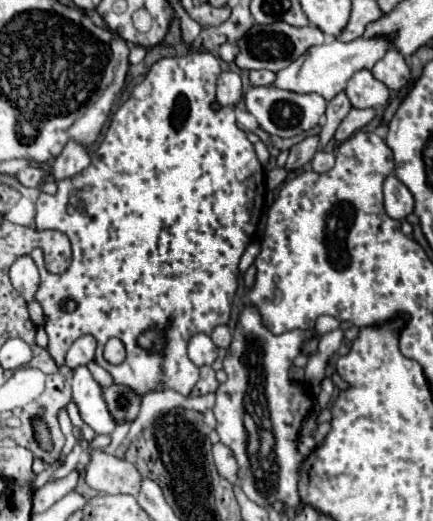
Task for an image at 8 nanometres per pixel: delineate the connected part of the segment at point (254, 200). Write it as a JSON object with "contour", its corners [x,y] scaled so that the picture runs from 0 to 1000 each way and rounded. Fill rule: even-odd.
{"contour":[[[453,98],[453,102],[434,102],[425,109],[393,109],[393,113],[360,117],[346,129],[346,136],[333,148],[333,155],[309,167],[309,175],[300,179],[300,190],[263,217],[259,236],[254,236],[254,244],[245,251],[240,271],[212,294],[208,321],[199,328],[171,336],[166,347],[162,344],[134,347],[129,374],[92,370],[92,378],[83,386],[83,440],[88,443],[125,440],[125,443],[152,447],[157,459],[162,459],[162,466],[166,466],[166,509],[148,524],[139,524],[139,528],[120,528],[120,524],[106,520],[106,512],[97,505],[97,482],[79,478],[69,486],[69,493],[79,497],[79,505],[92,516],[92,555],[83,562],[83,578],[97,585],[97,593],[102,593],[102,601],[111,608],[111,620],[106,620],[111,678],[120,681],[120,689],[129,693],[134,704],[148,701],[152,674],[157,674],[157,666],[180,647],[212,643],[226,655],[222,697],[236,701],[263,724],[263,735],[300,743],[314,758],[328,762],[328,758],[337,758],[342,750],[360,747],[360,743],[393,743],[393,747],[402,747],[402,750],[411,750],[420,758],[434,758],[448,747],[448,739],[457,731],[457,704],[430,681],[434,651],[443,643],[453,643],[453,639],[490,639],[494,628],[527,620],[527,612],[531,612],[531,585],[536,585],[536,574],[540,574],[545,555],[550,555],[550,501],[554,501],[559,486],[568,482],[568,474],[587,463],[591,432],[596,432],[596,420],[605,413],[610,374],[614,374],[610,321],[600,317],[600,309],[596,309],[596,301],[587,294],[587,278],[573,271],[568,255],[559,248],[550,248],[540,209],[531,209],[531,205],[517,205],[508,213],[490,213],[485,209],[485,198],[494,194],[494,179],[499,179],[494,171],[499,171],[503,144],[508,144],[508,117],[490,102],[480,102],[480,98]],[[152,570],[162,570],[162,574],[171,574],[180,582],[176,597],[166,597],[166,601],[139,597],[139,578],[152,574]],[[351,628],[379,635],[379,658],[383,658],[383,666],[370,678],[333,670],[333,666],[319,666],[319,643],[328,643],[333,635],[342,635]],[[254,647],[273,647],[291,662],[291,689],[277,701],[254,701],[236,685],[240,662],[245,662],[245,655]]]}

